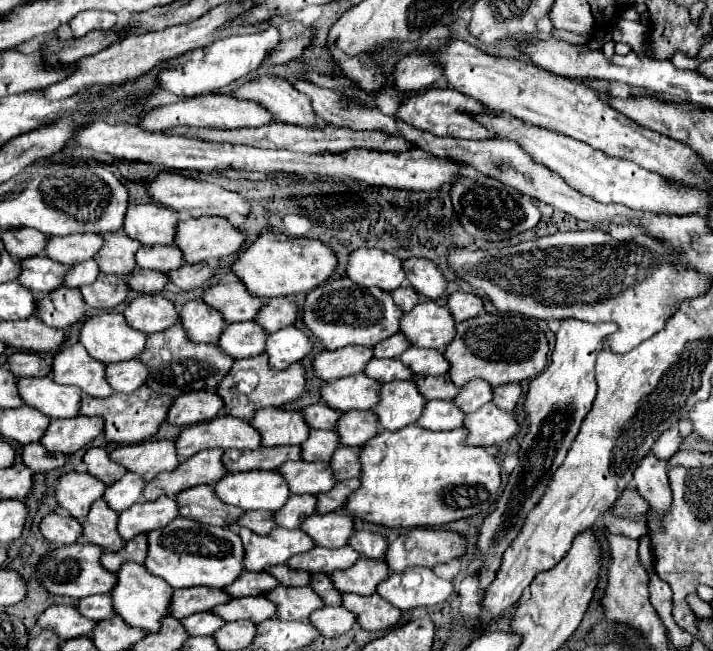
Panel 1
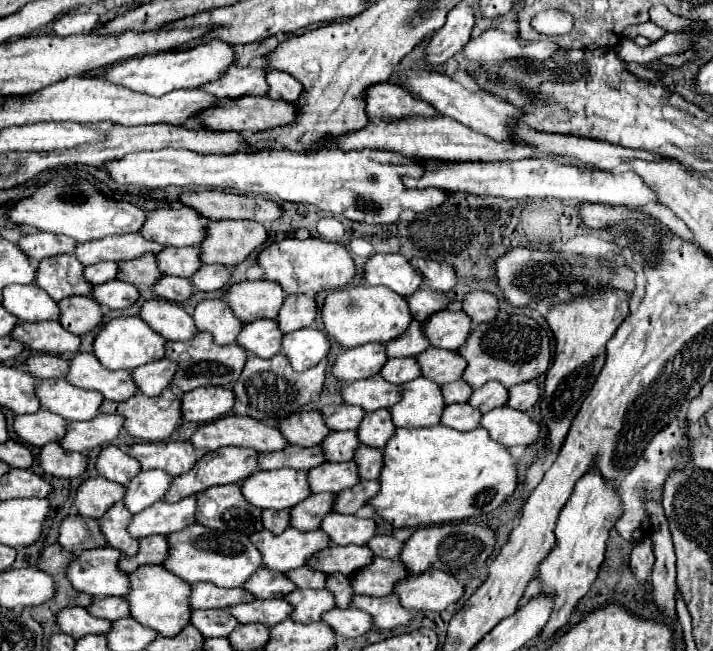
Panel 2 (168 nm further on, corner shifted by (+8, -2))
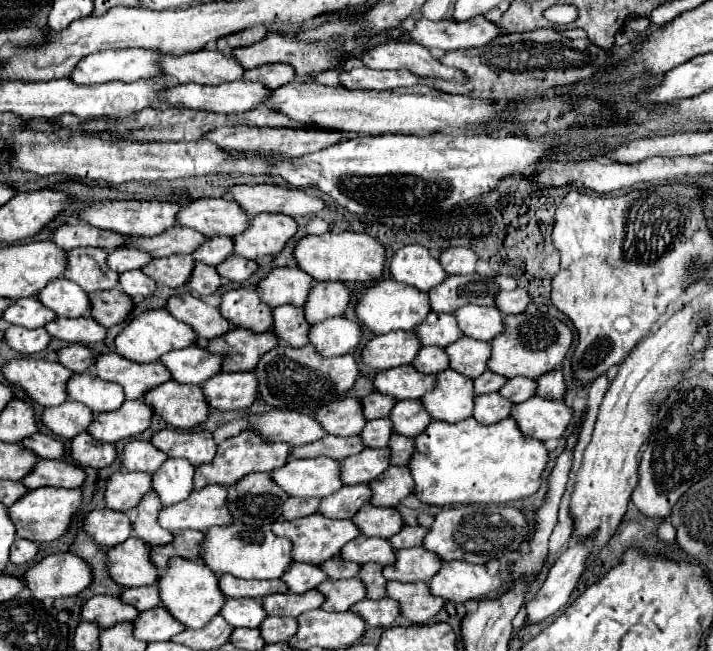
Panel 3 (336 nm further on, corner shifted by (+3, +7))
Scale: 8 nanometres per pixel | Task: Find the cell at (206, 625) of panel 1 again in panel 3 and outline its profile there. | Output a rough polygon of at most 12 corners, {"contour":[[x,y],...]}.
{"contour":[[229,598],[221,616],[235,628],[259,628],[261,600]]}

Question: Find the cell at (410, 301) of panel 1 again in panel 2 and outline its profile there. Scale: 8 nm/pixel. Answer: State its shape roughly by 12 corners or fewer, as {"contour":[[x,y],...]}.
{"contour":[[422,287],[406,297],[412,319],[424,321],[446,309],[444,293]]}

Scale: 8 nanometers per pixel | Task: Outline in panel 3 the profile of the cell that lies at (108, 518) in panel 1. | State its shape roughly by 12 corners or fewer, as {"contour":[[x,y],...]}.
{"contour":[[155,492],[131,510],[133,534],[151,546],[173,542],[157,516],[163,504]]}

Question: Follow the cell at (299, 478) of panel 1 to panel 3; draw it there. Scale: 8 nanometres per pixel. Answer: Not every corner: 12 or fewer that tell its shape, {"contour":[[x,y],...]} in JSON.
{"contour":[[389,448],[341,462],[345,484],[369,484],[389,468]]}

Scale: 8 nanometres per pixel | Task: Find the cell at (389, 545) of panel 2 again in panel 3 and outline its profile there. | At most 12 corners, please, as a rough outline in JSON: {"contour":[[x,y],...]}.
{"contour":[[405,526],[389,538],[397,550],[423,544],[427,528]]}

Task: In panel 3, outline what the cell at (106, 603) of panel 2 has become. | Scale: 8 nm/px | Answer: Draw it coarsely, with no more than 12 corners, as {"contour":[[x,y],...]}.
{"contour":[[157,586],[125,588],[121,600],[137,610],[161,604]]}

